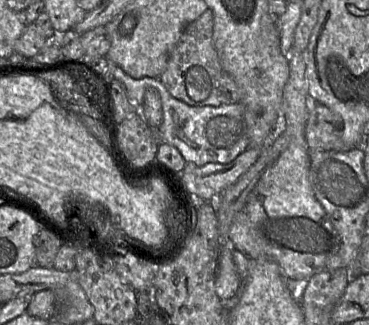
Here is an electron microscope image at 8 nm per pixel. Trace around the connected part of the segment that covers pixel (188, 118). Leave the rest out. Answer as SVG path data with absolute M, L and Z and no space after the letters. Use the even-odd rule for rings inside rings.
M122 68L113 70L115 79L125 86L127 97L140 109L148 87L157 89L162 103L163 120L159 127L161 140L175 146L188 163L197 166L213 163L230 163L249 148L249 139L241 102L220 106L191 106L173 97L159 78L134 79Z

